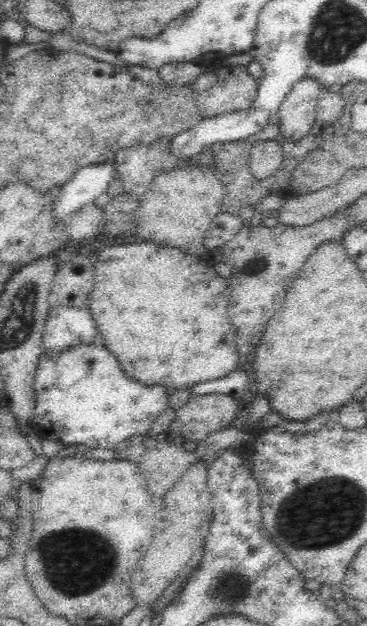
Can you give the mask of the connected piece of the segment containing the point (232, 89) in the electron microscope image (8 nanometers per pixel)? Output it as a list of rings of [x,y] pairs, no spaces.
[[[231,67],[224,80],[216,80],[212,72],[192,83],[196,104],[202,118],[250,108],[257,94],[257,79],[244,69]]]

